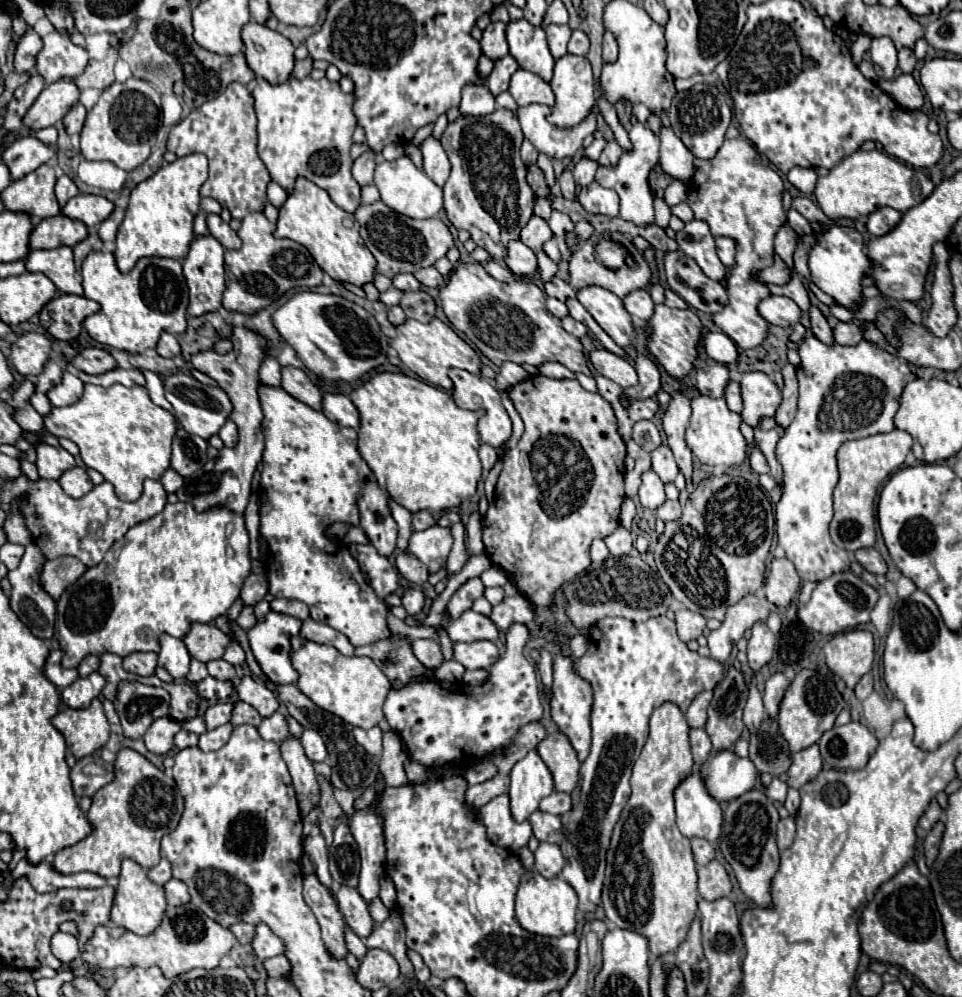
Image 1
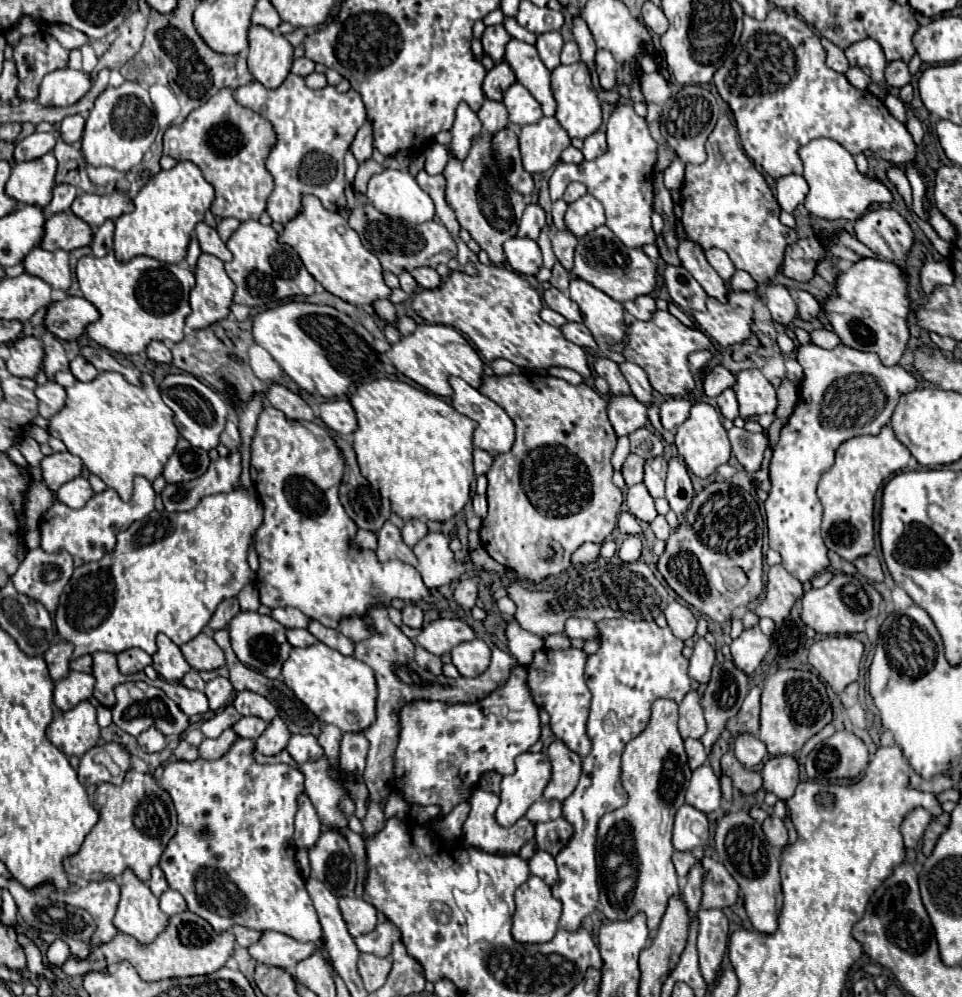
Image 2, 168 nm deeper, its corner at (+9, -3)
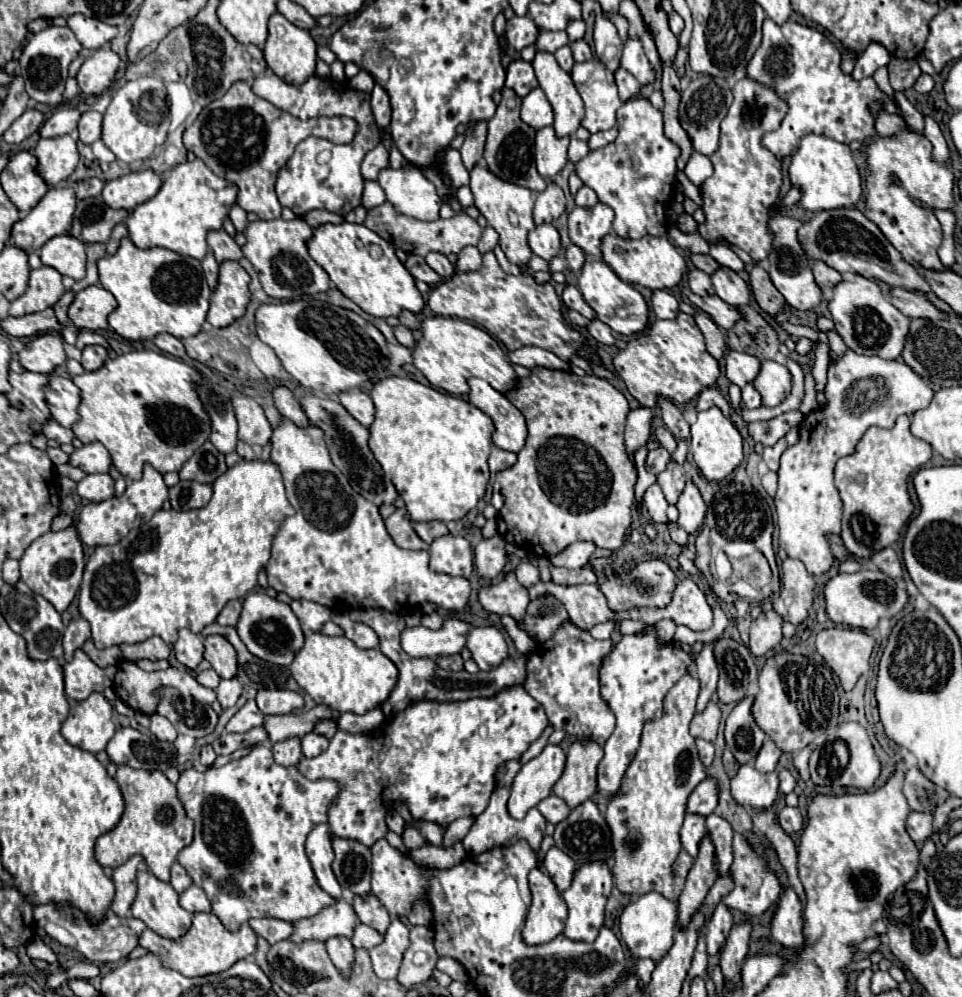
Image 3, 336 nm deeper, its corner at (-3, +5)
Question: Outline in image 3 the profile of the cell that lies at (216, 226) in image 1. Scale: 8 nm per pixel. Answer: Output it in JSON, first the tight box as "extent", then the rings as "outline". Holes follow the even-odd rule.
{"extent":[208,230,242,264],"outline":[[[224,230],[210,232],[208,234],[208,246],[210,246],[218,264],[222,264],[226,260],[240,260],[242,258],[240,246]]]}

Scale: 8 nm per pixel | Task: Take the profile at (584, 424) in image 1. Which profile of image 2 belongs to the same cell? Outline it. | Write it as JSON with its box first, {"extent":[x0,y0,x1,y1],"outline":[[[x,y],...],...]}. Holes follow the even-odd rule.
{"extent":[480,374,622,584],"outline":[[[542,374],[482,376],[480,392],[494,400],[512,418],[516,442],[510,452],[498,454],[488,476],[488,514],[482,520],[480,542],[500,564],[512,568],[518,578],[538,584],[548,576],[562,574],[570,556],[584,542],[604,542],[616,528],[622,492],[612,484],[612,452],[616,432],[606,416],[606,400],[586,384],[572,386],[566,380]]]}

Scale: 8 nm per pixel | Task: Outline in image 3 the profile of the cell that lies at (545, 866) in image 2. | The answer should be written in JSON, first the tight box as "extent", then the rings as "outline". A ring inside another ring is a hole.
{"extent":[544,846,576,892],"outline":[[[554,846],[544,856],[544,868],[548,876],[552,878],[552,882],[556,884],[558,892],[564,892],[566,888],[570,888],[574,872],[576,872],[576,862],[570,860],[570,856],[566,856],[562,850]]]}

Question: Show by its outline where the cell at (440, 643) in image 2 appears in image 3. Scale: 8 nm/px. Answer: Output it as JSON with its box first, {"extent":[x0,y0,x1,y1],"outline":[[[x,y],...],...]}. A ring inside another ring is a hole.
{"extent":[402,618,470,660],"outline":[[[446,618],[440,630],[430,630],[424,626],[404,628],[402,648],[414,658],[436,660],[440,656],[450,656],[462,652],[466,646],[466,636],[470,626],[458,618]]]}

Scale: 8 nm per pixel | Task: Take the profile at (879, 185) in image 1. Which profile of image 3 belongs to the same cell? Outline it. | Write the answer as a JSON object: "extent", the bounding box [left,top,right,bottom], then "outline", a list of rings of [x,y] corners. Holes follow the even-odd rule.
{"extent":[788,134,862,212],"outline":[[[806,134],[800,140],[800,146],[796,148],[796,152],[792,154],[788,176],[790,176],[790,184],[802,190],[802,198],[798,200],[798,206],[810,212],[854,206],[862,198],[860,174],[850,154],[850,148],[828,136]]]}

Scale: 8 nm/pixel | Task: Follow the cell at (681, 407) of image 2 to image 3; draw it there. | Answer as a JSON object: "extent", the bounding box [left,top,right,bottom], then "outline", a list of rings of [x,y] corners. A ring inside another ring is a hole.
{"extent":[696,388,734,418],"outline":[[[706,388],[706,390],[698,396],[696,410],[700,412],[700,410],[708,410],[708,408],[712,408],[712,406],[718,406],[718,408],[724,412],[724,416],[728,416],[728,418],[734,414],[730,402],[728,402],[716,388]]]}

